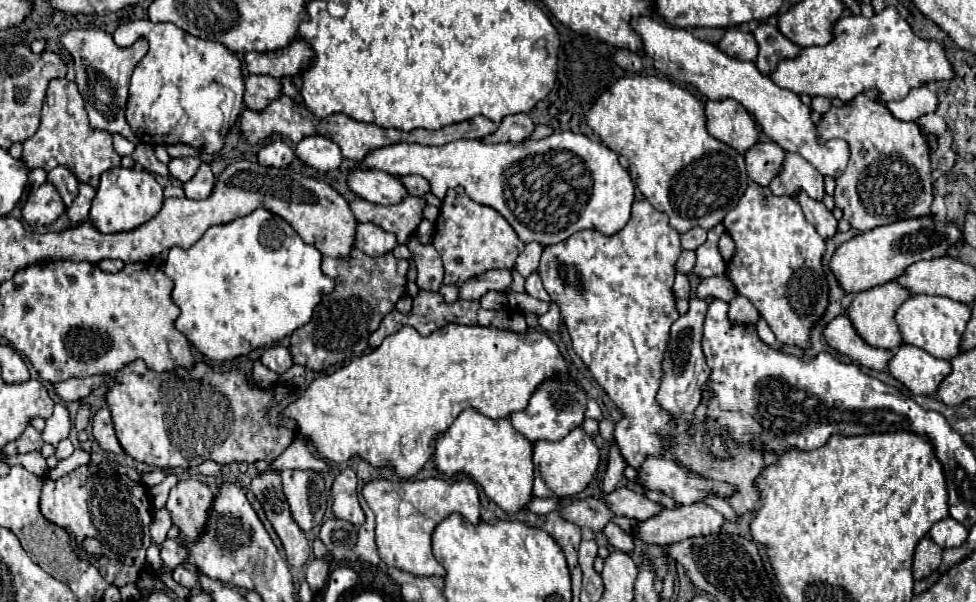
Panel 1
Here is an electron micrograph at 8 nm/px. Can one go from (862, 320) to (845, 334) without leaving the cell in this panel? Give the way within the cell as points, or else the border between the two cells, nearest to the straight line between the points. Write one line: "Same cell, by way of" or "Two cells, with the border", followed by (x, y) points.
Two cells, with the border (846, 314), (851, 320), (857, 335), (867, 345), (892, 352)

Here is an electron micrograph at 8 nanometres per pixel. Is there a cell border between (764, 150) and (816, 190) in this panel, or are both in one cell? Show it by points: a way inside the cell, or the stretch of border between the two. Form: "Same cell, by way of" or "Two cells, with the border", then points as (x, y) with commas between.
Two cells, with the border (769, 186), (769, 183), (771, 183), (772, 178), (775, 178), (776, 174), (779, 174), (780, 170), (782, 169), (783, 161), (785, 158), (784, 151)

